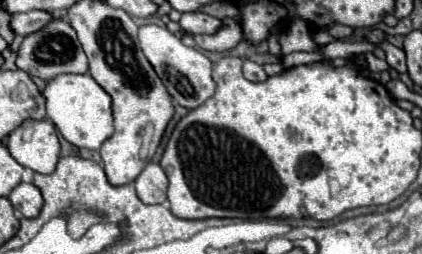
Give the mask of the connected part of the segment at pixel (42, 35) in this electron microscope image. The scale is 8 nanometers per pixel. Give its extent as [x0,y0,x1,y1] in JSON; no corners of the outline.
[16,19,88,79]

